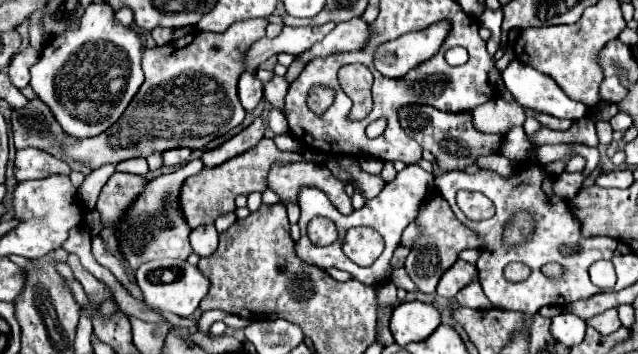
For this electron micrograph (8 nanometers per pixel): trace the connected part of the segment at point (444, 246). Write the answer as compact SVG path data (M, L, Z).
M434 188L428 190L426 200L420 204L416 224L418 224L420 236L414 240L404 268L420 292L432 294L436 292L436 286L442 274L458 260L458 254L466 248L478 248L480 242L472 230L468 230L462 222L458 222L452 210L446 210L446 200Z

